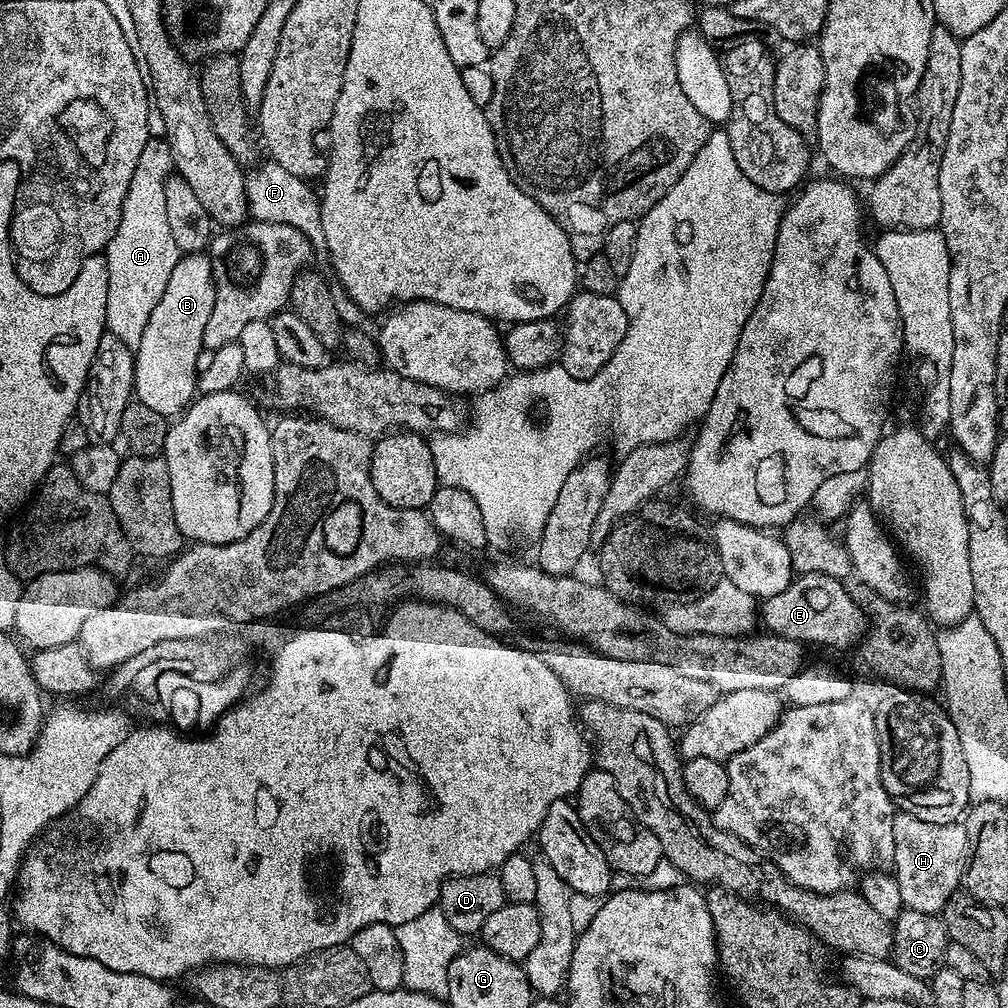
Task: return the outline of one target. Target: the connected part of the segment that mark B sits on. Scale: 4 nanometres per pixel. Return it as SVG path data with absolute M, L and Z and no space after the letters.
M184 254L174 266L170 274L170 282L166 282L166 290L162 298L158 298L158 306L150 313L146 322L146 330L142 330L142 338L134 346L136 365L134 366L134 396L142 406L150 406L150 410L158 410L158 414L176 418L184 409L197 399L198 375L195 370L199 351L204 346L204 327L210 318L210 310L214 310L216 301L216 279L212 276L212 257L208 254Z

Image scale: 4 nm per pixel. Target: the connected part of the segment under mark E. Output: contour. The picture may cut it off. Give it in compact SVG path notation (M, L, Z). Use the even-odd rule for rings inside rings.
M805 572L797 575L792 584L776 594L774 597L765 599L762 604L762 624L765 624L767 631L774 636L799 640L805 646L821 644L824 648L852 648L863 641L870 628L870 620L860 609L860 604L848 593L848 588L843 579L835 576L827 576L821 572Z

